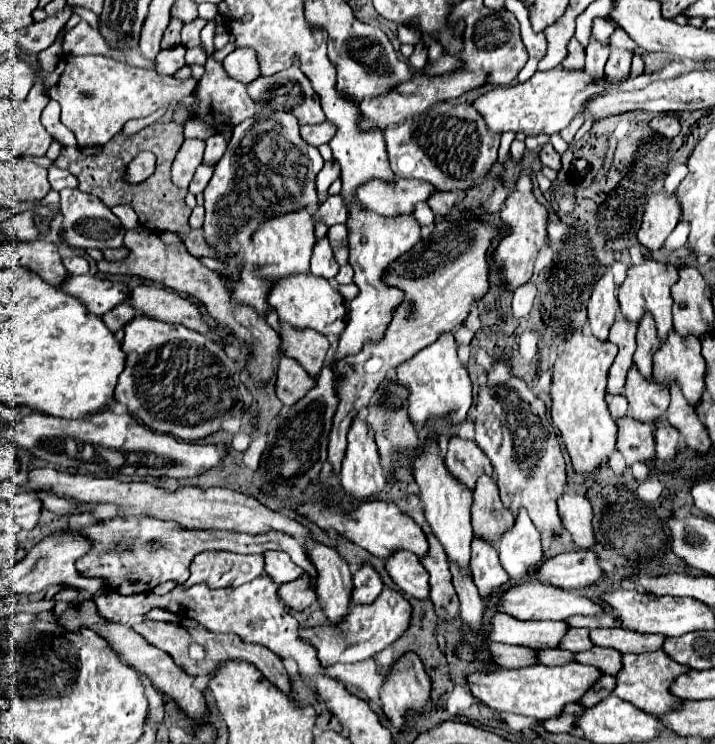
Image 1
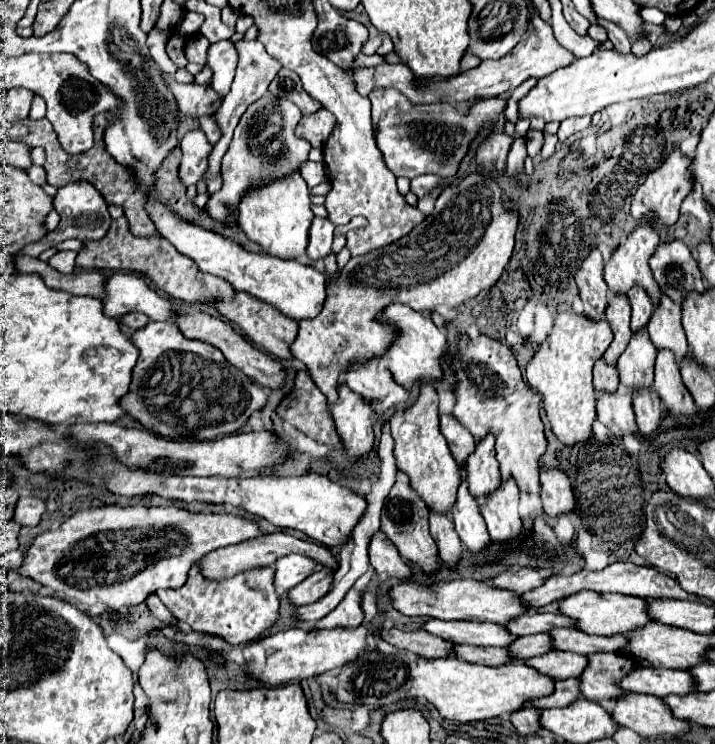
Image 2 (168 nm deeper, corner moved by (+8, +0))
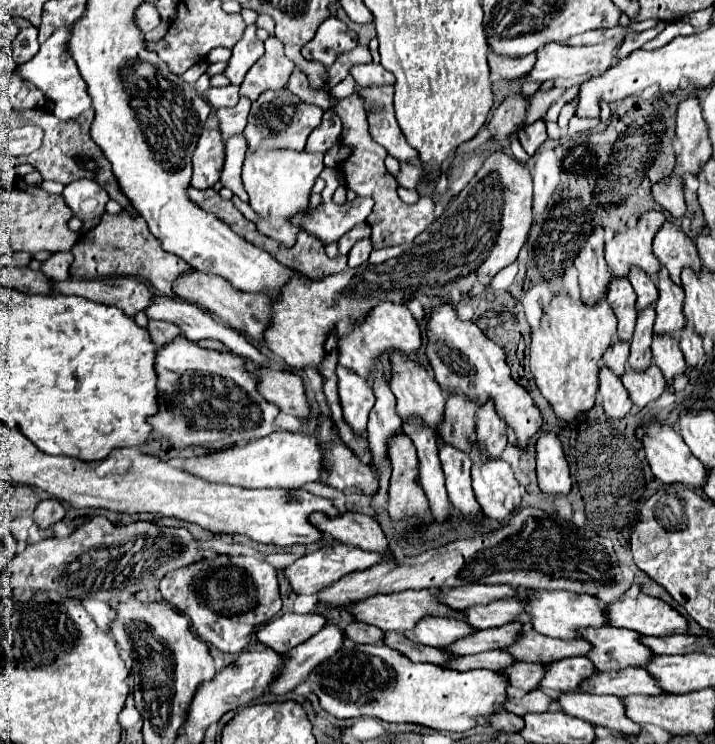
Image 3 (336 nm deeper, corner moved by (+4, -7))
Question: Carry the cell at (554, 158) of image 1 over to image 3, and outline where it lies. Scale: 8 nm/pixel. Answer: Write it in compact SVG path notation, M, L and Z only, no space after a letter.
M536 121L528 127L524 127L520 133L518 133L518 139L524 147L524 151L528 155L534 155L538 151L538 147L546 141L546 125L542 121Z

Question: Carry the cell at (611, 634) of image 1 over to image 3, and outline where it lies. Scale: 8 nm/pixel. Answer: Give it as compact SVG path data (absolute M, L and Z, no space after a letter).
M528 629L522 639L506 649L512 653L518 661L528 661L528 663L552 663L560 661L566 657L580 657L588 655L592 651L592 645L582 639L566 641L566 639L554 639L554 637L544 637L536 633L534 629Z

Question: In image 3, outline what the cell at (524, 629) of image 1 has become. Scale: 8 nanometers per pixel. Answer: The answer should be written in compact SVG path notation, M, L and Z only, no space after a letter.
M428 617L428 621L420 621L416 629L408 631L406 635L422 645L432 647L448 647L458 639L474 635L478 629L468 625L466 621L458 621L452 617Z

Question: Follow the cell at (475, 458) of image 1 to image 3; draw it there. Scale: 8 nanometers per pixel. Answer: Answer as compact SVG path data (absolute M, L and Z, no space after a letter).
M448 397L444 421L440 425L442 439L452 447L470 453L476 435L476 411L478 405L472 405L472 401L464 401L464 397Z

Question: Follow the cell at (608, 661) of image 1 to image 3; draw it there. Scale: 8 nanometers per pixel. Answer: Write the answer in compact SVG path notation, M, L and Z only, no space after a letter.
M516 663L516 665L508 667L508 669L502 671L502 673L508 675L512 687L518 687L518 689L522 689L522 691L534 691L536 687L540 687L540 681L544 679L546 671L548 671L548 665Z

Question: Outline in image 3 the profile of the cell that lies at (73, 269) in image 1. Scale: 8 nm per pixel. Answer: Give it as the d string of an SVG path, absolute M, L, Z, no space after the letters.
M54 253L48 261L44 261L42 265L42 273L48 277L48 279L54 279L54 281L66 281L70 277L68 269L72 265L72 253Z

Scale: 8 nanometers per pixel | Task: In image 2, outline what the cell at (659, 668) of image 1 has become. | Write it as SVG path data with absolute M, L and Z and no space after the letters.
M588 654L588 666L580 674L580 690L586 700L602 702L624 694L614 682L624 678L636 668L636 662L620 654Z

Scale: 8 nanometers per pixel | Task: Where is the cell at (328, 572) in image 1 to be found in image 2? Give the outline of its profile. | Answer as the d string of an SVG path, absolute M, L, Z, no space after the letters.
M274 532L274 534L268 534L268 536L260 536L260 538L252 538L248 542L240 542L240 544L232 544L232 546L226 546L226 548L220 548L220 550L214 550L210 554L206 554L202 560L202 572L206 574L206 578L214 578L214 580L222 580L222 578L230 578L232 574L236 572L242 572L242 570L248 570L248 568L256 568L256 566L272 566L280 556L286 556L286 554L302 554L302 556L308 556L320 564L324 564L326 568L336 568L336 560L334 556L328 552L326 546L322 544L314 544L314 542L306 542L306 540L298 540L290 534L284 534L284 532Z

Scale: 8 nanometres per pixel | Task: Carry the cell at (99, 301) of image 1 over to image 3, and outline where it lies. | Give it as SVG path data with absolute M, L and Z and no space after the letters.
M152 295L152 299L150 299L150 305L144 309L144 313L146 313L146 317L148 319L160 319L160 321L166 321L166 323L174 323L182 333L184 333L184 337L186 339L190 339L190 341L200 341L200 339L218 339L218 341L222 341L232 353L236 353L236 355L240 355L240 357L244 357L244 359L250 359L250 361L254 361L256 365L268 365L268 359L254 347L254 345L250 345L246 339L244 339L244 335L242 333L238 333L236 329L232 329L232 327L226 327L224 323L220 323L220 321L216 321L210 313L206 313L204 309L200 309L198 305L194 305L194 303L188 303L188 301L182 301L182 299L168 299L168 297L162 297L162 295Z

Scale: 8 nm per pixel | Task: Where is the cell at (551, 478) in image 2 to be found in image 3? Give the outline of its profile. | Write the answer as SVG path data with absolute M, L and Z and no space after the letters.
M542 433L536 443L536 471L540 491L546 495L568 495L572 479L562 445L554 433Z

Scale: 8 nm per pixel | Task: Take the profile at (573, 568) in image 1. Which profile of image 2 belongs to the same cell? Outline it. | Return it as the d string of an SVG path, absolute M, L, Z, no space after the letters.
M520 568L520 570L504 570L492 578L492 586L500 590L510 590L516 594L522 594L526 590L532 590L546 582L548 570L540 568Z

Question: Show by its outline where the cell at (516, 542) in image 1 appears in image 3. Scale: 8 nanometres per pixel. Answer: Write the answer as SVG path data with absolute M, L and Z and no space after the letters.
M474 441L474 449L472 449L472 487L476 493L476 501L480 503L484 515L492 521L506 521L510 519L510 515L520 507L522 495L520 495L520 485L514 477L514 471L510 467L510 463L502 461L502 459L490 459L490 461L482 461L480 453L478 453L478 445Z

